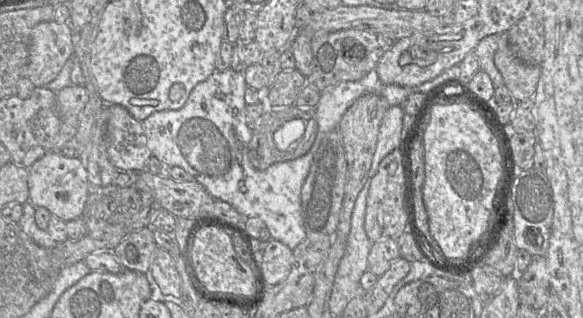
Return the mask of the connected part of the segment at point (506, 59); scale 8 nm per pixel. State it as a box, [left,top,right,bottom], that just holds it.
[494,32,541,102]

